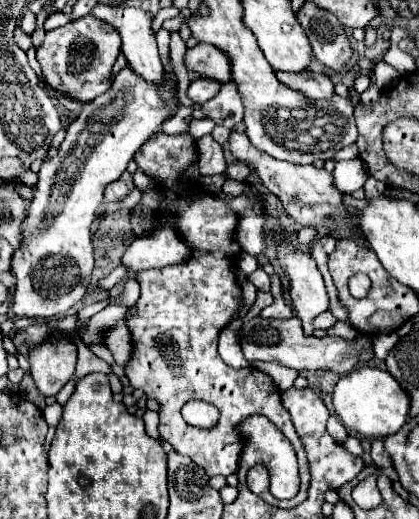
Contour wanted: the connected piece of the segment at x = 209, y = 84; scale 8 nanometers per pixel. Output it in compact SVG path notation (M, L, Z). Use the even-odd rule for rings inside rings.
M194 79L186 91L186 95L194 101L194 103L204 103L208 99L212 99L220 89L220 83L218 81L212 81L212 79Z

